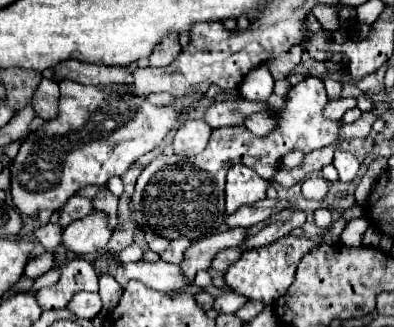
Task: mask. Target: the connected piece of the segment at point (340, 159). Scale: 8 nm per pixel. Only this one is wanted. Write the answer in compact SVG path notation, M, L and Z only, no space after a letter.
M336 151L332 165L338 169L342 183L350 183L358 175L358 169L360 169L358 159L352 153L346 153L346 151Z

